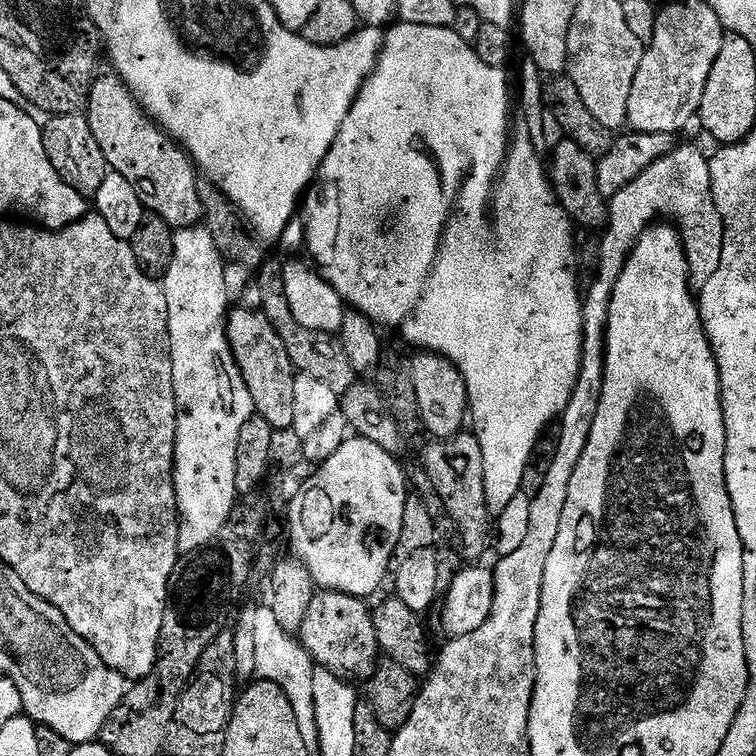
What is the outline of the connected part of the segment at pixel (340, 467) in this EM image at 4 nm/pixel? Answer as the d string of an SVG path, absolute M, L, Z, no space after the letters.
M353 435L317 467L320 469L305 482L304 489L293 495L286 509L288 532L292 535L292 548L296 551L293 553L295 559L310 570L317 589L369 598L383 586L387 576L389 579L402 534L402 514L406 514L406 502L410 495L410 481L405 469L400 469L396 460L399 459L393 453L382 450L382 446Z

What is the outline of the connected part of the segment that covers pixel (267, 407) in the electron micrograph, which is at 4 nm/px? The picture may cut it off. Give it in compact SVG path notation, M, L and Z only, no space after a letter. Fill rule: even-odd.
M233 307L228 313L228 341L234 354L234 362L250 390L255 415L270 422L273 433L294 429L294 382L297 370L286 354L286 342L278 338L278 330L262 310L246 310Z

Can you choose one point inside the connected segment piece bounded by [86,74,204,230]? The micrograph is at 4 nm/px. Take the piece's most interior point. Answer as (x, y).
(134, 145)

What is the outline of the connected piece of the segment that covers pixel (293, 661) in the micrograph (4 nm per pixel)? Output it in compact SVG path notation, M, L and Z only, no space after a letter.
M271 618L261 619L254 638L254 662L256 676L277 684L290 698L290 706L294 706L294 714L298 718L298 731L302 733L302 742L316 750L320 746L316 707L314 706L314 674L316 668L312 655L304 649L295 635L282 630L282 626Z

